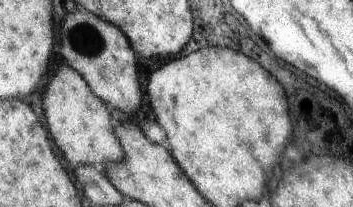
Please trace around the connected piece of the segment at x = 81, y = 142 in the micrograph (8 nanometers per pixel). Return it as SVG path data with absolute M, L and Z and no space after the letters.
M63 64L45 92L45 112L57 144L73 166L93 165L103 168L107 163L124 157L122 144L113 134L109 110L103 99L95 94L82 74L70 64Z

